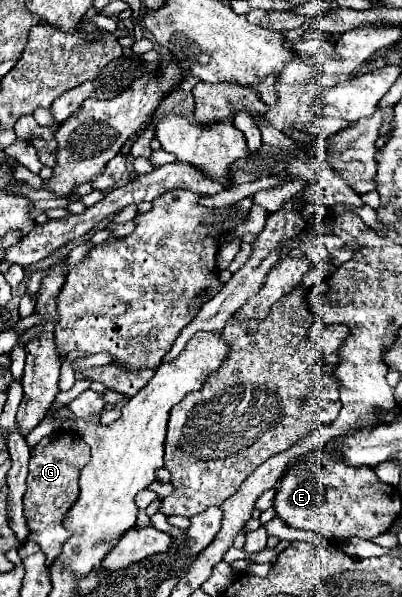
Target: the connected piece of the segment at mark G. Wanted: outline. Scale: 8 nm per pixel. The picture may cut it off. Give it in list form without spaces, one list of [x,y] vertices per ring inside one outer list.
[[[56,430],[49,434],[32,450],[30,454],[30,472],[28,472],[28,490],[24,492],[24,518],[30,528],[30,540],[40,546],[46,554],[46,566],[50,568],[52,562],[60,556],[64,542],[68,540],[68,530],[62,526],[62,518],[76,502],[80,494],[78,478],[84,464],[90,462],[90,450],[82,438],[68,431]]]

